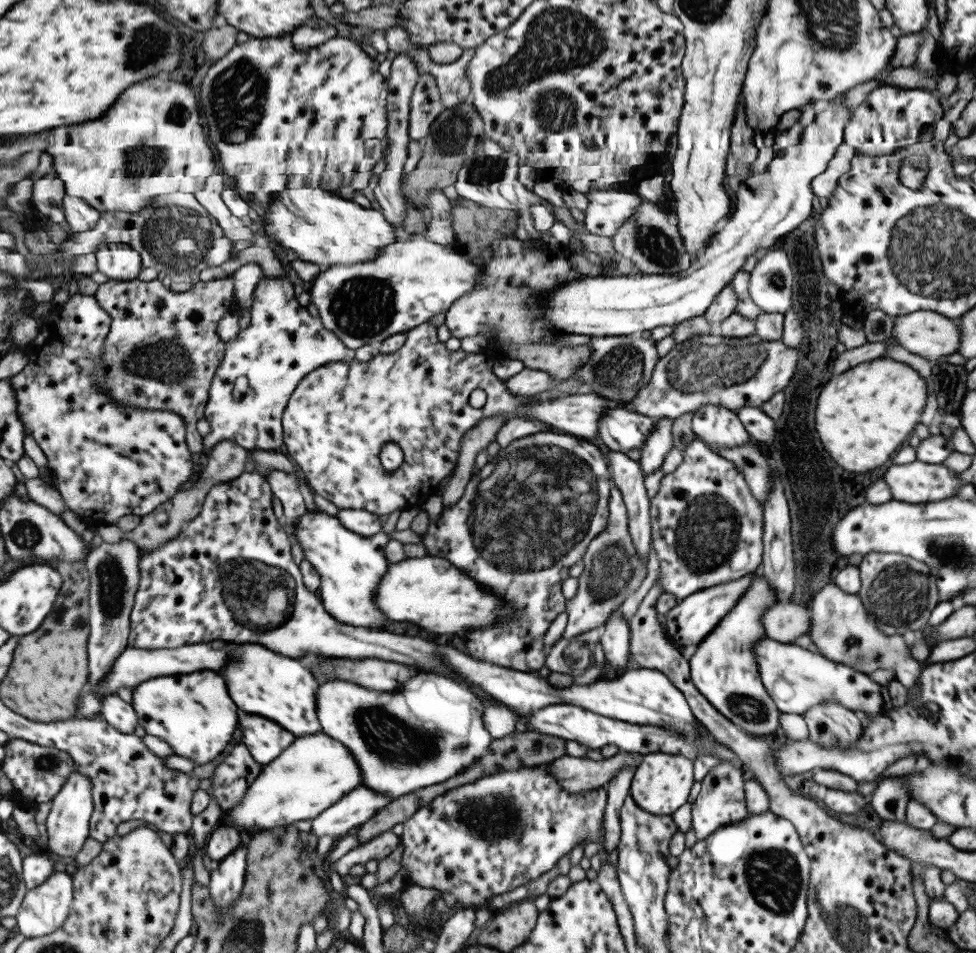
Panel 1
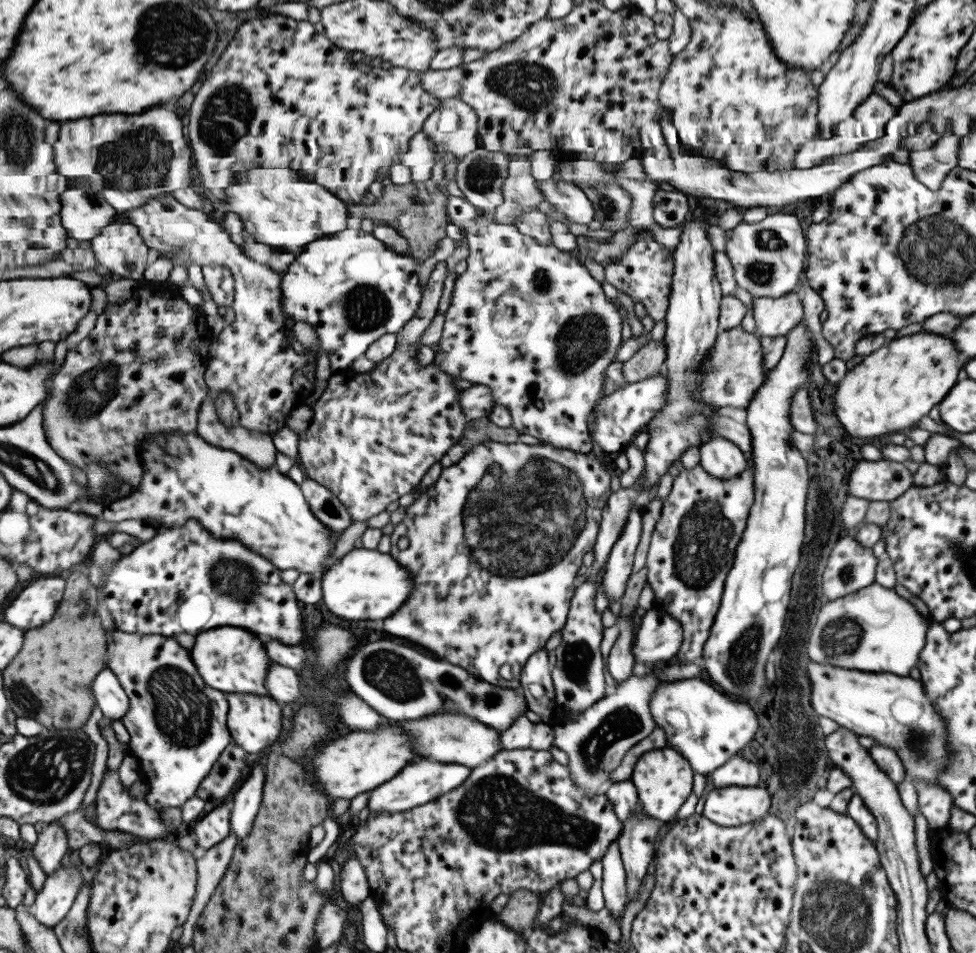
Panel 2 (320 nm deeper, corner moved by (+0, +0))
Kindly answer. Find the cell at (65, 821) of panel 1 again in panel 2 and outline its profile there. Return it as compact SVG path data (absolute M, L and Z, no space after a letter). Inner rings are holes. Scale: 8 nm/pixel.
M58 821L43 826L37 834L37 840L30 849L35 863L43 871L45 876L51 875L59 864L66 861L71 854L64 830L58 825Z

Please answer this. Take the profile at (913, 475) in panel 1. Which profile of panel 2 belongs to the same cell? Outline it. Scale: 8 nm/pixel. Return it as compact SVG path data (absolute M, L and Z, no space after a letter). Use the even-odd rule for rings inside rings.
M861 459L849 474L847 490L849 495L867 501L892 501L911 486L915 486L912 474L902 463Z

